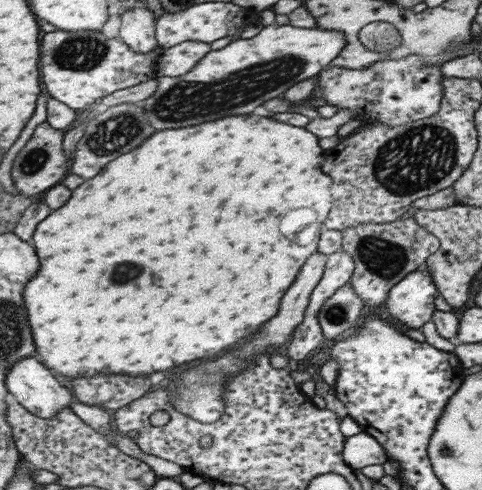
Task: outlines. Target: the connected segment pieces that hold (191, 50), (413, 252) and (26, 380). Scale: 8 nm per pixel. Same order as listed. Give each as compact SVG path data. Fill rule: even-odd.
M184 41L162 49L155 60L157 76L182 76L210 51L210 44L202 41Z
M414 218L398 219L384 224L364 223L342 231L341 251L346 252L355 263L351 285L364 306L378 307L388 299L391 288L407 274L439 251L440 242L428 233Z
M26 358L16 365L10 367L10 371L6 377L6 386L10 394L10 398L20 403L28 412L39 416L40 418L52 418L63 409L73 404L73 393L67 387L62 386L52 372L36 362L34 358Z

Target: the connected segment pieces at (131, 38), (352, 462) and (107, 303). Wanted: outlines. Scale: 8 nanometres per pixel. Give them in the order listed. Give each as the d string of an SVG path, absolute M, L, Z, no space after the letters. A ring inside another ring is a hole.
M135 4L120 14L121 26L119 38L137 53L150 53L158 44L155 37L154 13Z
M364 431L346 437L343 448L343 459L354 470L370 466L370 464L384 464L389 460L385 448L370 434Z
M232 116L220 118L216 124L204 122L190 128L162 130L144 140L136 150L118 156L96 176L86 180L72 192L72 198L58 210L44 218L34 232L34 250L40 258L40 274L26 284L24 306L28 310L28 322L34 334L34 344L44 364L58 374L74 380L76 376L106 374L152 374L158 370L170 370L196 358L206 358L228 350L242 338L259 332L258 328L270 320L278 308L284 292L296 280L302 264L316 252L310 250L312 242L318 244L320 228L332 208L332 178L322 172L324 150L318 146L318 137L312 132L284 124L268 116ZM190 226L226 226L226 228L190 228Z

